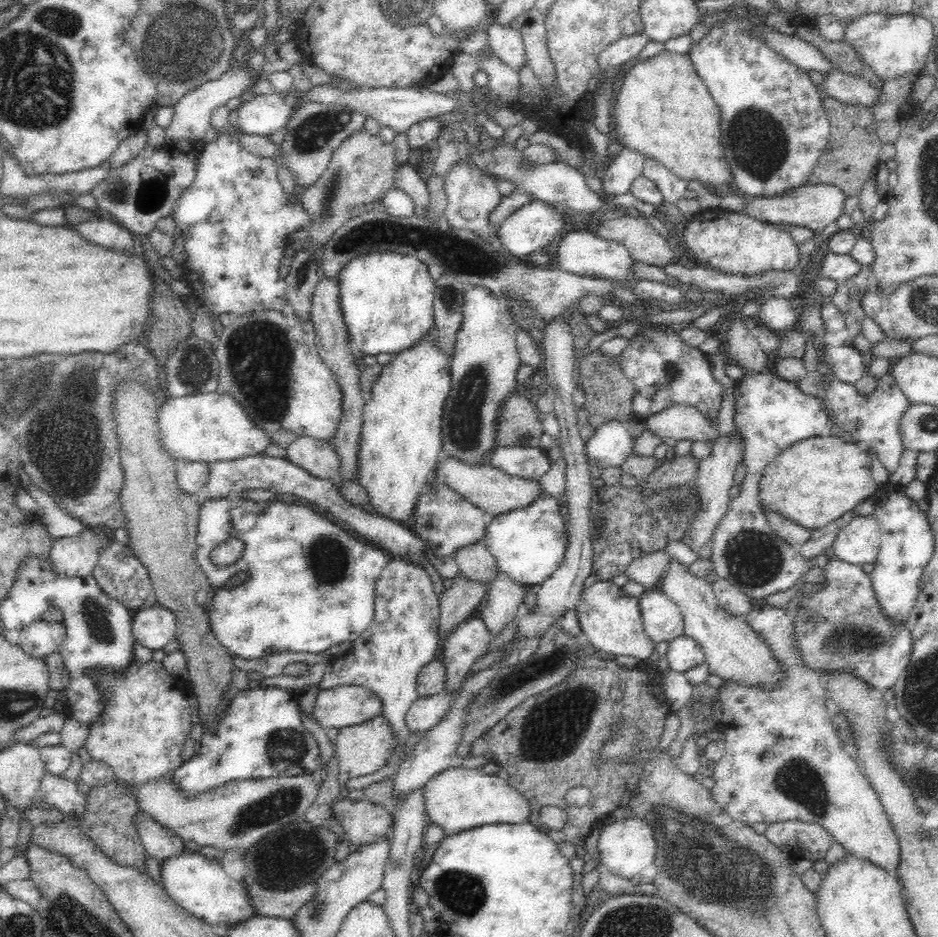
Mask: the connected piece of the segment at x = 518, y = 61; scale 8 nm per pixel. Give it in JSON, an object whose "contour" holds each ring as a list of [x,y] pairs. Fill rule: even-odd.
{"contour":[[[490,21],[485,26],[487,44],[491,51],[500,57],[504,64],[513,66],[518,71],[527,58],[523,38],[518,28],[510,24],[500,24],[497,21]]]}

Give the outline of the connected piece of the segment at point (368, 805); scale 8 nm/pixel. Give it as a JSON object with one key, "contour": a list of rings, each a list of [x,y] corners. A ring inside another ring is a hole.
{"contour":[[[343,797],[330,807],[330,821],[339,822],[342,834],[352,845],[370,844],[393,832],[393,814],[388,806],[375,805],[364,798],[352,800]]]}

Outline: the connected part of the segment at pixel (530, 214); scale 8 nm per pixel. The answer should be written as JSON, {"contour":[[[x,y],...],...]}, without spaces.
{"contour":[[[532,198],[506,218],[497,230],[497,237],[512,254],[521,258],[524,254],[532,254],[535,250],[540,250],[542,247],[558,241],[569,229],[570,227],[563,222],[563,215],[558,207]]]}

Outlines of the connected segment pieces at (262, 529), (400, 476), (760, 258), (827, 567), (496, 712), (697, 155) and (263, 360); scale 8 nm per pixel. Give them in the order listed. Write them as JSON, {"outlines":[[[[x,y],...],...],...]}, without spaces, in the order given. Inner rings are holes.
{"outlines":[[[[242,496],[205,500],[199,508],[196,544],[195,560],[215,592],[208,608],[214,637],[232,656],[248,660],[288,651],[320,654],[336,644],[352,643],[374,618],[375,584],[392,558],[375,544],[351,536],[336,519],[328,520],[312,508],[285,497],[262,502]],[[229,538],[242,540],[242,557],[228,566],[218,566],[212,562],[212,554]],[[236,572],[246,572],[248,578],[234,586],[230,578]]],[[[432,327],[415,346],[394,354],[388,364],[382,365],[372,385],[370,400],[363,407],[357,481],[370,495],[371,506],[368,509],[374,508],[381,516],[397,521],[407,520],[412,514],[416,498],[432,477],[438,454],[443,450],[441,426],[446,399],[452,388],[451,356],[438,347],[438,329]]],[[[721,207],[697,212],[679,234],[690,252],[688,261],[728,276],[762,276],[770,271],[792,270],[798,262],[798,245],[781,225],[760,222],[744,213]]],[[[825,548],[825,554],[828,558],[822,570],[825,576],[824,590],[811,593],[807,599],[804,599],[801,609],[795,614],[795,647],[801,654],[801,659],[806,666],[817,670],[821,675],[821,683],[826,684],[824,670],[838,670],[845,668],[857,674],[864,682],[873,686],[875,690],[886,691],[894,686],[894,682],[906,670],[912,652],[912,637],[910,629],[904,623],[890,621],[878,607],[878,601],[874,597],[872,581],[870,575],[864,573],[862,566],[848,564],[839,560],[833,554],[833,548]]],[[[557,624],[552,625],[540,637],[538,648],[525,661],[513,667],[504,664],[498,671],[497,677],[474,697],[465,716],[467,725],[458,746],[457,757],[468,758],[472,742],[476,738],[483,735],[490,726],[494,726],[500,718],[504,718],[510,710],[522,704],[526,699],[565,681],[576,668],[577,658],[589,653],[592,651],[583,637],[568,634]]],[[[664,50],[632,66],[612,104],[612,116],[616,139],[625,147],[658,160],[678,178],[699,180],[710,189],[732,183],[720,146],[718,105],[686,53]]],[[[276,310],[232,316],[213,348],[219,360],[217,391],[232,395],[258,428],[272,435],[282,430],[293,432],[296,437],[312,437],[321,441],[333,439],[344,414],[343,396],[335,372],[320,356],[316,328],[311,319],[300,319],[296,312]]]]}

